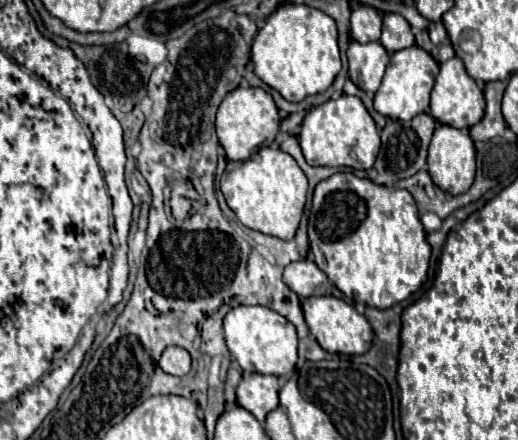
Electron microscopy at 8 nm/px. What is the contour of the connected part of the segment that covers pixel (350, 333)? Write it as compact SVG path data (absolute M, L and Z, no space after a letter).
M318 296L318 298L304 298L302 300L302 312L306 318L306 324L318 344L326 352L336 354L364 354L368 352L372 344L372 328L368 320L354 310L354 306L346 304L344 300L338 300L334 296Z

